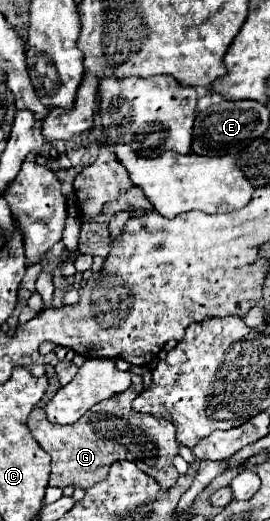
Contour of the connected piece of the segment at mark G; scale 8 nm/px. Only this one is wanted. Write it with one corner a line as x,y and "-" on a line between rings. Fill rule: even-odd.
131,385
127,391
113,395
107,401
97,403
97,407
91,407
77,423
73,425
55,425
47,419
37,421
37,409
29,415
29,431
33,439
53,457
51,461
51,487
79,487
89,489
95,483
103,481
109,473
109,467
119,461
127,459
133,461
141,471
155,477
161,489
169,489
175,485
179,473
173,467
173,459
179,455
179,445
175,439
175,425
167,419
155,419
151,415
143,415
131,409
133,399
143,391
143,385
-
121,419
137,419
137,423
123,423

